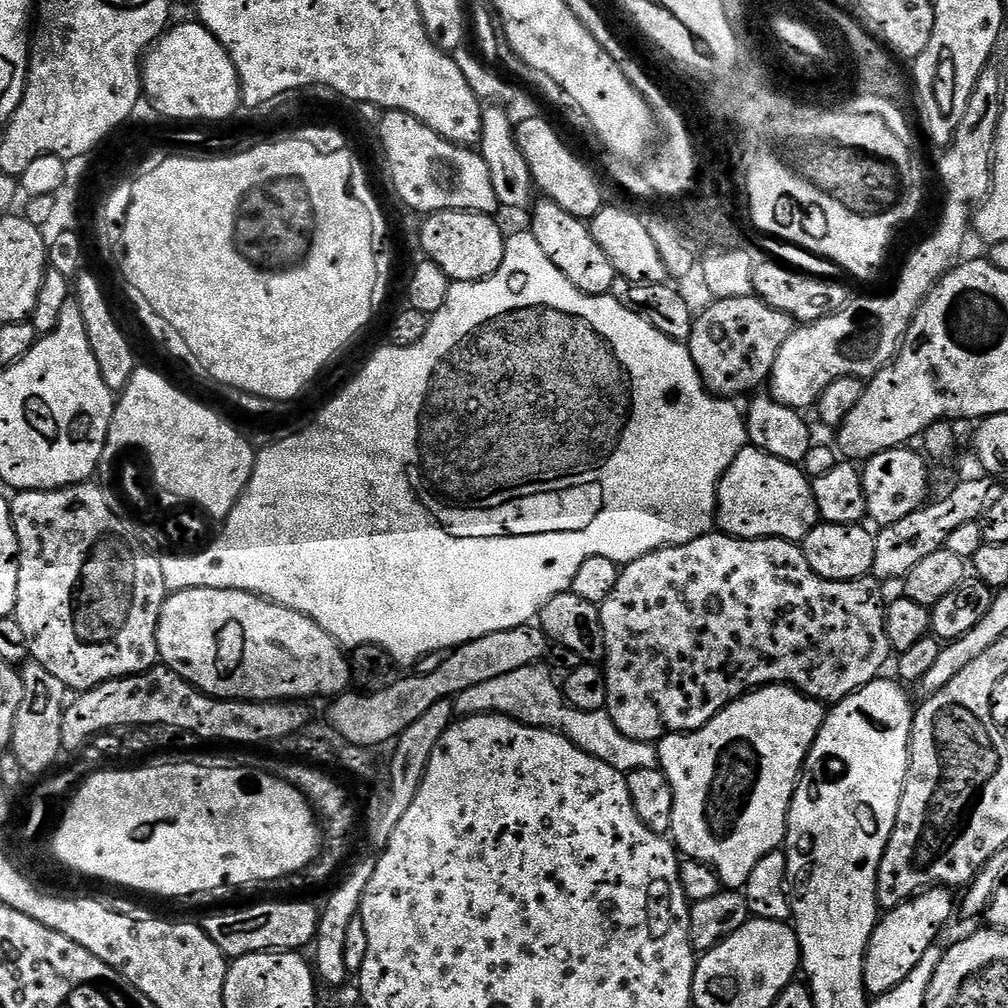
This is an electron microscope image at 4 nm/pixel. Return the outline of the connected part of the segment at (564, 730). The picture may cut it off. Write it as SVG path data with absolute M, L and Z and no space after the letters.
M540 664L522 666L522 670L513 670L511 674L501 674L499 678L493 678L486 682L481 682L479 686L469 686L462 690L454 698L454 712L457 717L465 716L508 716L512 720L517 720L535 728L548 728L552 731L562 733L568 740L574 742L584 752L600 761L606 762L608 766L625 774L636 772L638 769L654 769L659 767L659 749L648 743L626 738L618 730L606 710L602 711L580 711L569 705L567 696L564 695L563 687L544 669Z

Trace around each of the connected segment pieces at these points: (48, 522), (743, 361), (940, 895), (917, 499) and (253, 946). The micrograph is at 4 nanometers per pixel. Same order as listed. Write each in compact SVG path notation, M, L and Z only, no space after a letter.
M96 482L71 484L65 488L54 490L30 490L29 492L17 491L10 500L12 506L12 525L18 542L18 598L14 613L18 625L22 626L23 636L29 647L30 657L35 663L46 666L58 682L62 682L65 689L73 693L88 692L111 680L121 680L123 676L137 676L143 672L149 672L157 667L160 660L158 650L158 618L162 614L164 601L170 593L166 586L166 578L162 578L162 562L155 552L149 552L141 544L140 539L134 534L134 530L112 508L111 499L103 487Z
M751 294L744 297L726 297L715 299L709 308L697 315L692 322L692 333L686 342L696 368L704 380L705 387L714 396L737 398L743 392L755 393L760 383L767 381L772 374L772 367L778 358L778 350L790 338L794 321L782 310L776 310L759 296Z
M941 886L920 892L902 902L897 908L887 909L877 919L876 929L870 934L864 959L864 988L869 997L875 998L894 990L898 982L906 982L910 970L918 966L918 961L926 950L930 950L939 940L940 931L952 920L952 911L958 904L952 901L953 893Z
M912 446L891 448L882 454L874 454L863 465L862 475L868 507L867 519L873 520L876 526L899 522L900 519L906 518L906 514L914 514L914 510L923 508L929 499L929 461L919 451L916 453L914 449L915 447Z
M276 900L273 904L256 904L253 908L236 908L233 912L212 912L202 920L204 933L222 950L225 956L235 958L255 952L294 952L304 950L316 939L320 912L312 904L303 904L300 900Z

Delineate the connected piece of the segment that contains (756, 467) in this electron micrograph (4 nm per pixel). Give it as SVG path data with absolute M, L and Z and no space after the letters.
M745 446L720 479L720 490L716 495L716 524L719 531L726 536L737 536L740 540L775 538L803 542L806 534L810 534L810 530L819 523L820 511L814 498L812 480L803 467L786 462L782 458L774 458L760 448Z

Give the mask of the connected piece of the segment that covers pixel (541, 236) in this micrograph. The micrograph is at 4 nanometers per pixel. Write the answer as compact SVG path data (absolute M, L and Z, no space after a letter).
M547 198L537 199L530 215L532 237L536 239L538 246L542 246L546 258L550 258L550 262L554 262L554 266L558 266L558 270L562 270L562 274L566 274L566 278L570 278L570 282L578 286L578 290L591 296L606 296L611 293L617 278L616 268L606 256L606 250L592 237L592 229L585 221L574 214L568 214L566 210L562 210L562 206Z

